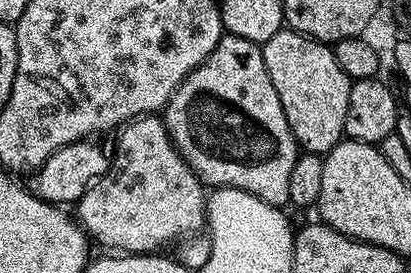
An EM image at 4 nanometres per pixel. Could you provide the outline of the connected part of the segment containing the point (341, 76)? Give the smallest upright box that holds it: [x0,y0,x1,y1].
[261,29,352,156]

